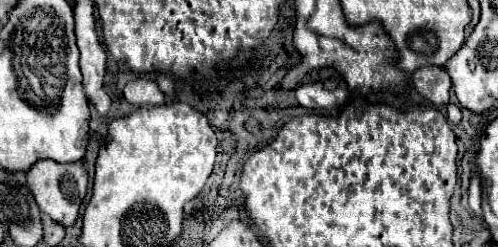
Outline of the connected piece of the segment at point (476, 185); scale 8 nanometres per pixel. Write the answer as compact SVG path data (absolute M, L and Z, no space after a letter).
M472 173L472 177L470 177L470 209L478 217L478 221L482 221L480 195L482 195L480 193L480 177L478 177L478 173Z

